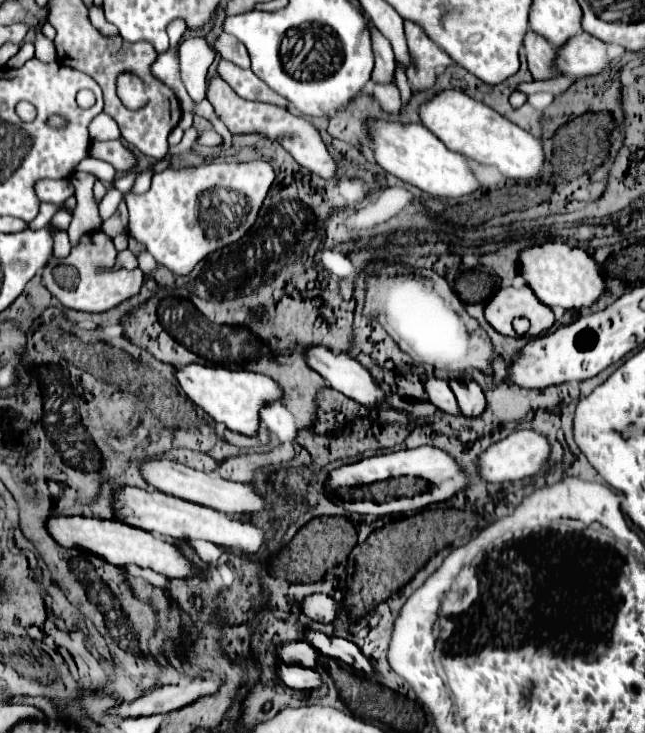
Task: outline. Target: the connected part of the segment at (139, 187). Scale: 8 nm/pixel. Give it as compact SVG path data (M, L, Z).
M147 167L145 171L141 171L133 183L133 187L129 189L129 193L145 193L151 185L151 177L153 177L153 169Z

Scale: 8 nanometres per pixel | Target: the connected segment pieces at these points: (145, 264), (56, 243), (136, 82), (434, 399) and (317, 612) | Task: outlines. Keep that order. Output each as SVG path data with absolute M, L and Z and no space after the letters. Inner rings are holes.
M147 251L137 253L137 261L139 261L139 269L141 269L145 275L151 275L151 273L155 271L155 267L157 267L155 259L153 259L153 257L151 257Z
M55 229L51 235L53 235L53 255L55 257L67 257L67 253L71 251L71 243L69 243L67 231Z
M123 73L117 79L117 95L127 109L141 109L149 99L145 83L131 73Z
M431 377L423 383L423 389L425 389L425 395L427 399L439 407L441 411L445 413L453 413L457 415L459 413L459 405L457 405L457 399L453 395L453 391L449 389L449 383L445 379L439 379L439 377Z
M317 593L303 597L299 601L299 607L301 607L303 615L307 615L309 619L319 621L319 623L331 623L337 613L335 601L327 595L317 595Z

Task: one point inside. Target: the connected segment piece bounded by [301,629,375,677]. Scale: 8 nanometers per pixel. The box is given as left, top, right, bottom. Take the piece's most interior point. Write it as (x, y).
(341, 649)

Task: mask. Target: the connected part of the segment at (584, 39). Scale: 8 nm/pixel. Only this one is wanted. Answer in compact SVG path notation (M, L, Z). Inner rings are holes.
M587 33L571 37L555 53L557 57L553 63L561 75L575 75L575 77L597 75L611 63L607 55L607 45L603 45L599 39Z

